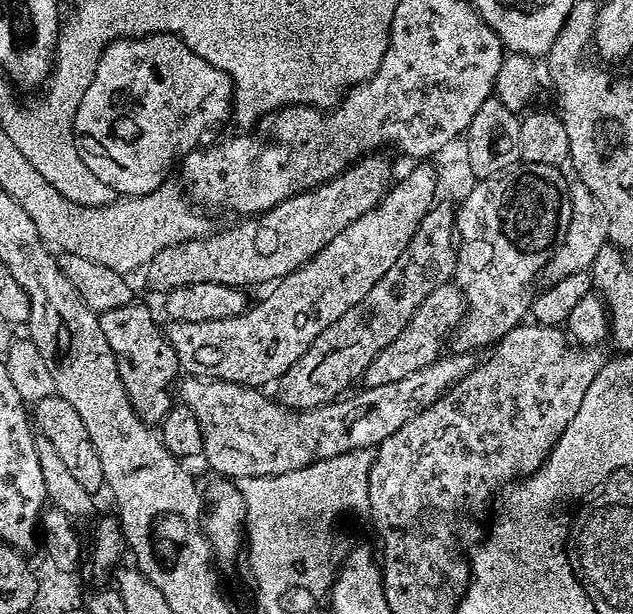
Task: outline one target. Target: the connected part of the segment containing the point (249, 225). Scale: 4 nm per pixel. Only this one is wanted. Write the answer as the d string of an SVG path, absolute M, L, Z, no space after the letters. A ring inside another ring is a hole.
M369 153L360 156L355 163L341 171L332 179L328 179L319 187L311 191L301 191L298 195L292 195L282 200L276 207L271 207L255 217L244 217L239 220L237 227L228 227L225 231L216 231L205 234L195 239L183 239L154 253L149 263L144 263L137 271L131 272L130 282L133 292L140 293L143 287L149 287L152 291L167 293L173 288L184 285L192 285L195 282L220 282L222 285L249 289L259 283L275 284L277 281L296 271L303 263L313 259L346 225L358 221L362 213L374 209L384 197L384 192L389 190L393 182L392 163L384 153Z

